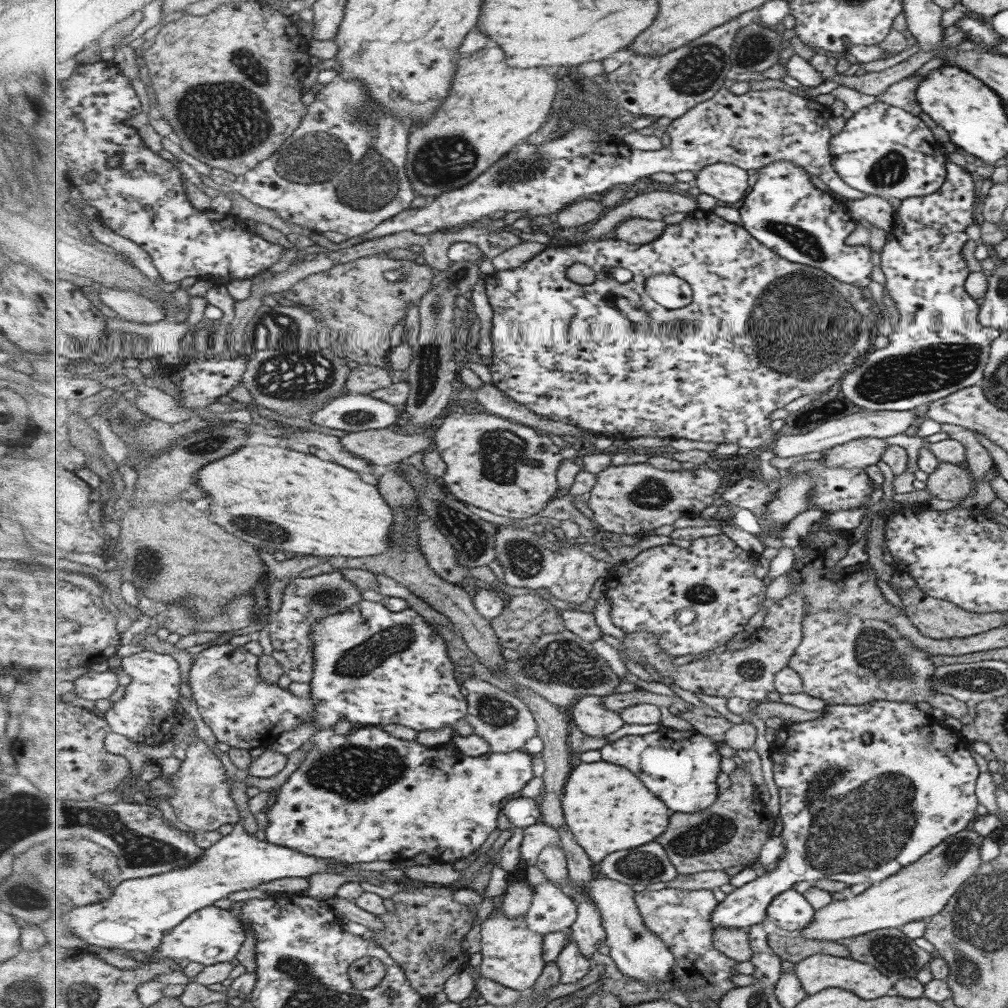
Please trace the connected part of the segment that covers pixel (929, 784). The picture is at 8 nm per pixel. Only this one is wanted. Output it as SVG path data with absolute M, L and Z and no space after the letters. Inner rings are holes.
M872 700L860 705L825 705L824 713L814 720L802 721L800 723L782 725L780 733L771 744L769 754L773 762L773 779L776 783L780 799L780 818L783 822L783 831L780 834L785 840L785 855L777 862L778 866L772 872L764 876L759 875L755 880L735 889L727 895L723 902L720 902L712 912L711 922L715 929L720 926L733 929L750 929L755 925L765 922L768 918L768 908L772 905L773 899L786 890L791 890L797 882L813 884L817 880L831 878L831 874L861 874L867 878L871 885L883 882L891 874L897 874L905 866L912 864L919 857L932 850L937 844L941 844L953 834L966 828L967 824L978 817L976 806L978 800L974 793L974 784L977 771L977 764L973 756L967 751L969 741L940 721L928 716L914 704L890 700ZM861 736L869 736L869 740L861 739Z

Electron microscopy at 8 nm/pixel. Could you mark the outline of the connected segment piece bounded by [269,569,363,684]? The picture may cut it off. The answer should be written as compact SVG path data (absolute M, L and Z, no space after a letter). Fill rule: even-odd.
M339 569L310 577L297 577L287 584L283 590L281 607L273 616L273 620L269 621L269 632L274 648L273 655L283 665L284 672L293 682L307 682L309 684L313 680L316 658L314 657L315 644L312 632L316 621L331 615L337 615L337 613L343 613L362 600L361 589L351 579L343 576Z

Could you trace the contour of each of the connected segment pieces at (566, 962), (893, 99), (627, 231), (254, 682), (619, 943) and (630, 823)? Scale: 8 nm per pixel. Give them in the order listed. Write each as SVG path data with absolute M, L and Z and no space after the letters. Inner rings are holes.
M571 930L569 944L565 945L557 961L562 972L560 982L563 984L573 984L573 982L583 980L594 964L585 955L581 955L581 946L575 938L572 938Z
M911 75L909 78L905 77L899 82L889 86L883 94L877 96L877 101L884 102L885 104L917 115L920 112L920 108L916 103L915 91L918 83L921 82L921 79L921 75Z
M631 218L621 222L615 230L616 238L633 244L647 244L657 240L667 228L664 220Z
M213 645L194 657L188 674L192 698L200 716L219 742L233 748L254 749L278 738L285 732L297 730L316 714L311 698L299 698L279 684L269 684L261 675L260 657L249 653L243 646Z
M596 871L595 880L591 882L591 890L588 894L601 911L608 934L605 944L610 948L609 956L615 960L621 972L637 980L649 981L649 985L656 983L657 980L665 980L667 974L670 974L678 963L678 959L669 950L669 946L661 940L662 938L645 924L633 888L629 884L599 875Z
M603 760L581 762L572 770L568 780L563 796L567 824L595 864L617 850L625 851L653 842L666 832L670 826L669 818L675 814L631 770L617 763Z

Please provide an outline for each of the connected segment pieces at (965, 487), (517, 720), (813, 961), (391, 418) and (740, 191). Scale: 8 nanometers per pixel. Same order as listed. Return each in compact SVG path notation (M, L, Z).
M938 462L935 471L927 476L924 489L939 500L959 500L972 494L972 481L964 465Z
M471 667L461 670L462 683L468 698L468 713L465 720L473 728L473 733L485 738L493 752L507 753L523 750L527 740L538 736L539 729L528 703L516 694L497 688L485 680L476 680L473 676Z
M815 954L795 964L795 972L808 994L815 994L815 992L819 992L823 988L835 986L835 988L849 990L849 992L857 994L859 998L873 1000L873 998L885 996L887 990L891 990L891 982L883 974L879 974L876 967L871 966L869 963L857 962L856 959L849 957L841 958L832 955Z
M363 394L341 395L312 417L312 423L350 432L397 428L406 418L402 407Z
M717 163L705 167L695 178L695 185L703 194L735 204L747 197L751 190L747 170L736 164Z

